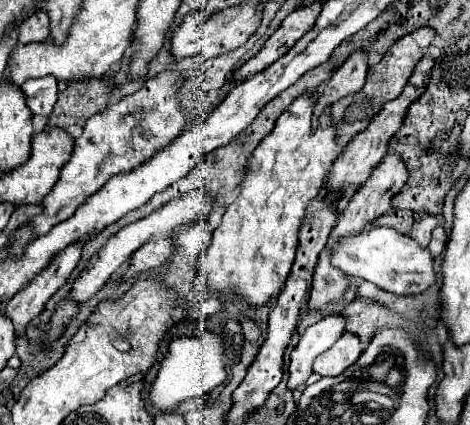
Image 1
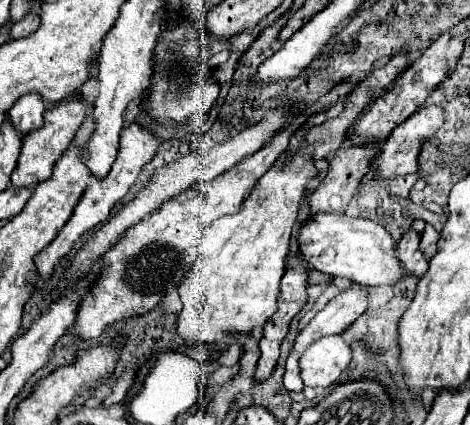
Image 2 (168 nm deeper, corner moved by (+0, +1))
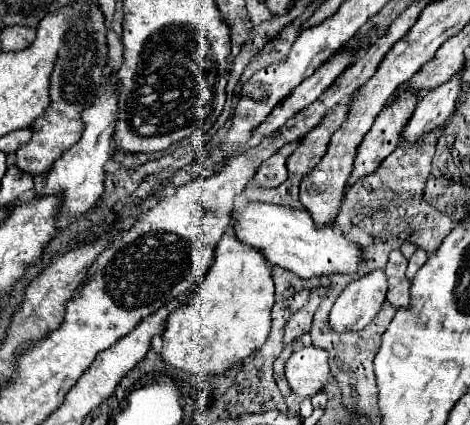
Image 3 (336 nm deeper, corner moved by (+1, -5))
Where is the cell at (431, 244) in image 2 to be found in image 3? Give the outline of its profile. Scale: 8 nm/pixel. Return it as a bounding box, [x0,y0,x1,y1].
[408,248,428,280]

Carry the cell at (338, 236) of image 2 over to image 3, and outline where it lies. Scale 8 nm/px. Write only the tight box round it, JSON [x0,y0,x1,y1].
[232,202,366,280]

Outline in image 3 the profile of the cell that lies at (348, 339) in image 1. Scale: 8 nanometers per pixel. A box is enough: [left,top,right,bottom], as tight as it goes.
[286,344,328,398]

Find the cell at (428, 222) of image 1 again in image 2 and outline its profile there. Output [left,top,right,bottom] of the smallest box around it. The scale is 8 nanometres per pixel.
[397,230,427,278]

